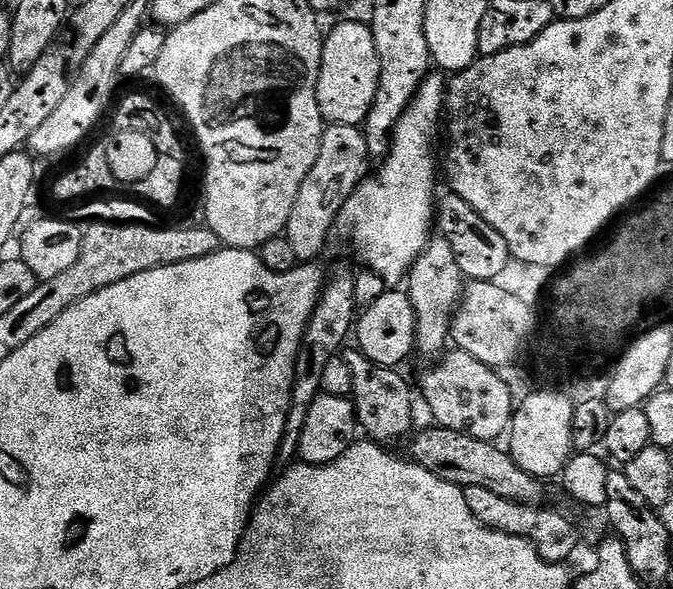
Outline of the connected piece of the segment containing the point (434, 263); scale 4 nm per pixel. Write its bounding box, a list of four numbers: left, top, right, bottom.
[406,238,466,358]

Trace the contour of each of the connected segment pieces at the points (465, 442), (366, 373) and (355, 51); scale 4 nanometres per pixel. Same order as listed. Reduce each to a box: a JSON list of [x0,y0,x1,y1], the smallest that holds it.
[[407,427,545,506],[343,350,414,446],[316,20,380,126]]

